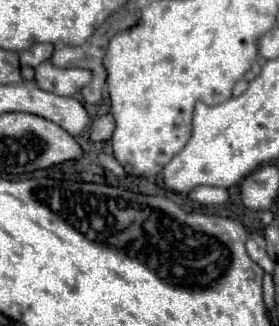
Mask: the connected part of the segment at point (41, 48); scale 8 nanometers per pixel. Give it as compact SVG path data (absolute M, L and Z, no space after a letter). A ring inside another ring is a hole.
M37 43L33 47L29 47L27 51L19 53L21 65L29 65L29 67L37 67L45 61L49 61L53 55L53 45L51 43Z

